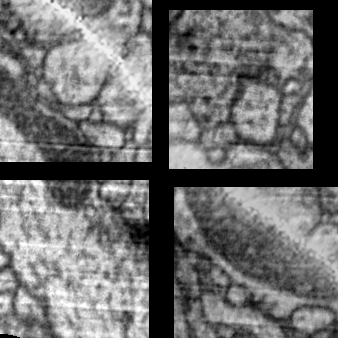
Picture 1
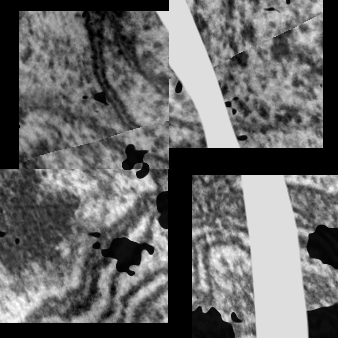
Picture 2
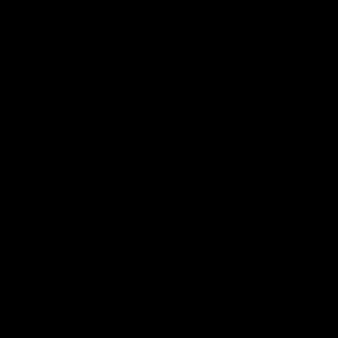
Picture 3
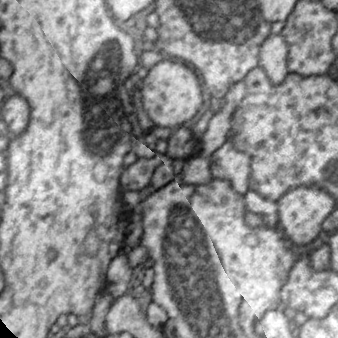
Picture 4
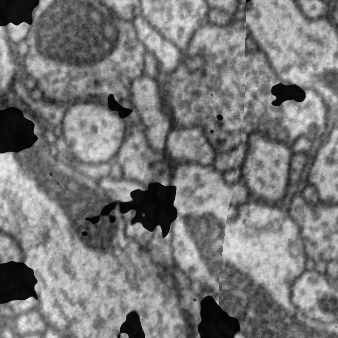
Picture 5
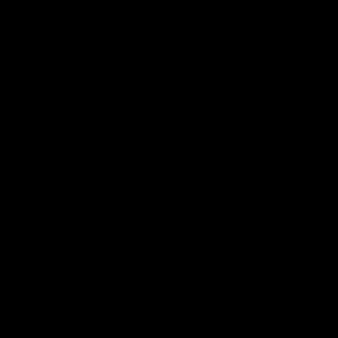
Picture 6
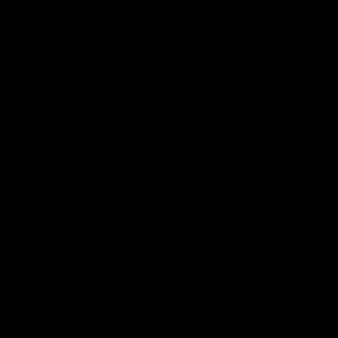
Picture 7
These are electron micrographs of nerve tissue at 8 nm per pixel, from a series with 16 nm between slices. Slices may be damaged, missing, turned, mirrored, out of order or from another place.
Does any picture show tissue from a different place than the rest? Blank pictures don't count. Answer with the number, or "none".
2

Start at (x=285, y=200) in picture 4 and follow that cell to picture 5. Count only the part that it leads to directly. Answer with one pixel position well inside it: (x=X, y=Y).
(x=265, y=168)

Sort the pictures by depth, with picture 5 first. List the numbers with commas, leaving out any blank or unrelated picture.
5, 1, 4

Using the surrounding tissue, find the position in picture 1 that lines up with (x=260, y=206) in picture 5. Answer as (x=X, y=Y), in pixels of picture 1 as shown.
(x=248, y=147)

